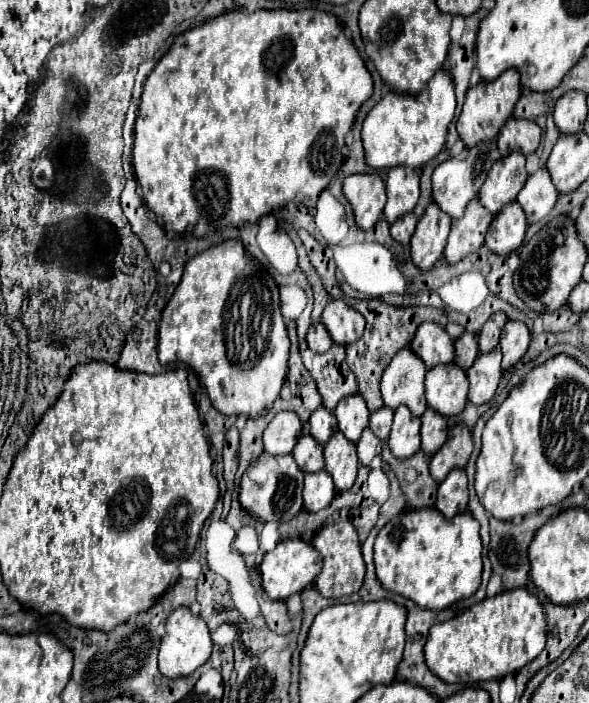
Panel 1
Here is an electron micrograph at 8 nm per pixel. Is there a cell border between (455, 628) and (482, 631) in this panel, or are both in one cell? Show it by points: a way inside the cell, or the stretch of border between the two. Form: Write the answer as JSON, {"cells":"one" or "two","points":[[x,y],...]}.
{"cells":"one","points":[[469,630]]}

